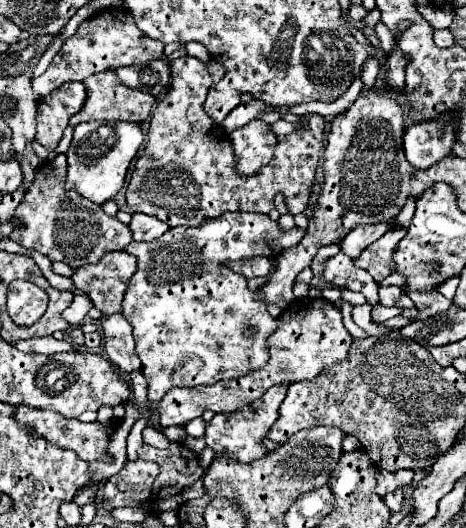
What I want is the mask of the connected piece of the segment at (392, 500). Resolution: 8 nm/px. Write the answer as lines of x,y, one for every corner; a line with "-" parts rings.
397,488
395,492
389,492
383,496
383,502
389,506
391,512
399,512
403,508
403,490

